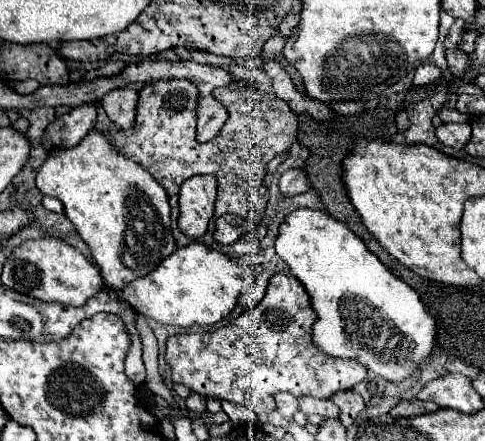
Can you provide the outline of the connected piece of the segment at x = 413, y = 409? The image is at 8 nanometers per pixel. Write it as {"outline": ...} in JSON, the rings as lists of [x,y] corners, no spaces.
{"outline":[[[415,399],[415,401],[403,401],[401,405],[393,407],[389,411],[389,415],[393,415],[393,417],[407,417],[407,415],[421,415],[421,413],[429,413],[429,411],[437,411],[437,409],[439,407],[429,403],[429,401]]]}

